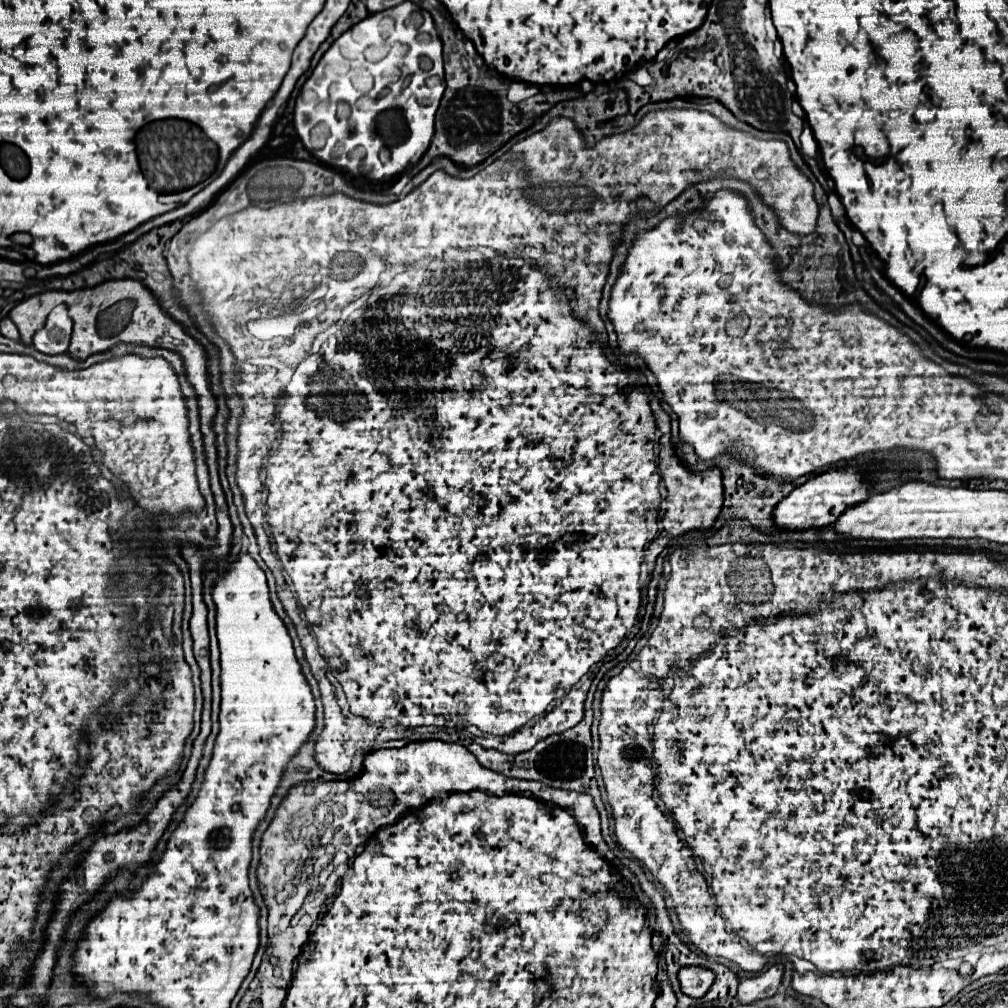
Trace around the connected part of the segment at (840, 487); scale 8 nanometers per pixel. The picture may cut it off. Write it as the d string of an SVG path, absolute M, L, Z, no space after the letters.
M860 468L828 470L796 486L786 498L782 498L772 512L772 522L776 528L786 528L786 530L808 530L808 528L830 526L836 520L836 514L844 510L844 506L864 502L868 496L870 496L870 488L862 482Z

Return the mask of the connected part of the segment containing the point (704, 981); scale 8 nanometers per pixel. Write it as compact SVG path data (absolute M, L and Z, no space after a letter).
M686 966L678 972L678 980L680 980L682 992L686 996L702 998L710 990L710 986L714 982L714 974L712 974L712 970L706 970L706 968Z

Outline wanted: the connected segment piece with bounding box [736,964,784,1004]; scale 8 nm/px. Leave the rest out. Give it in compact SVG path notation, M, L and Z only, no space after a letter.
M774 964L768 970L746 978L740 986L738 986L738 1000L742 1004L750 1004L754 1000L762 1000L762 998L770 998L776 994L776 988L782 980L782 972L784 966L782 964Z

